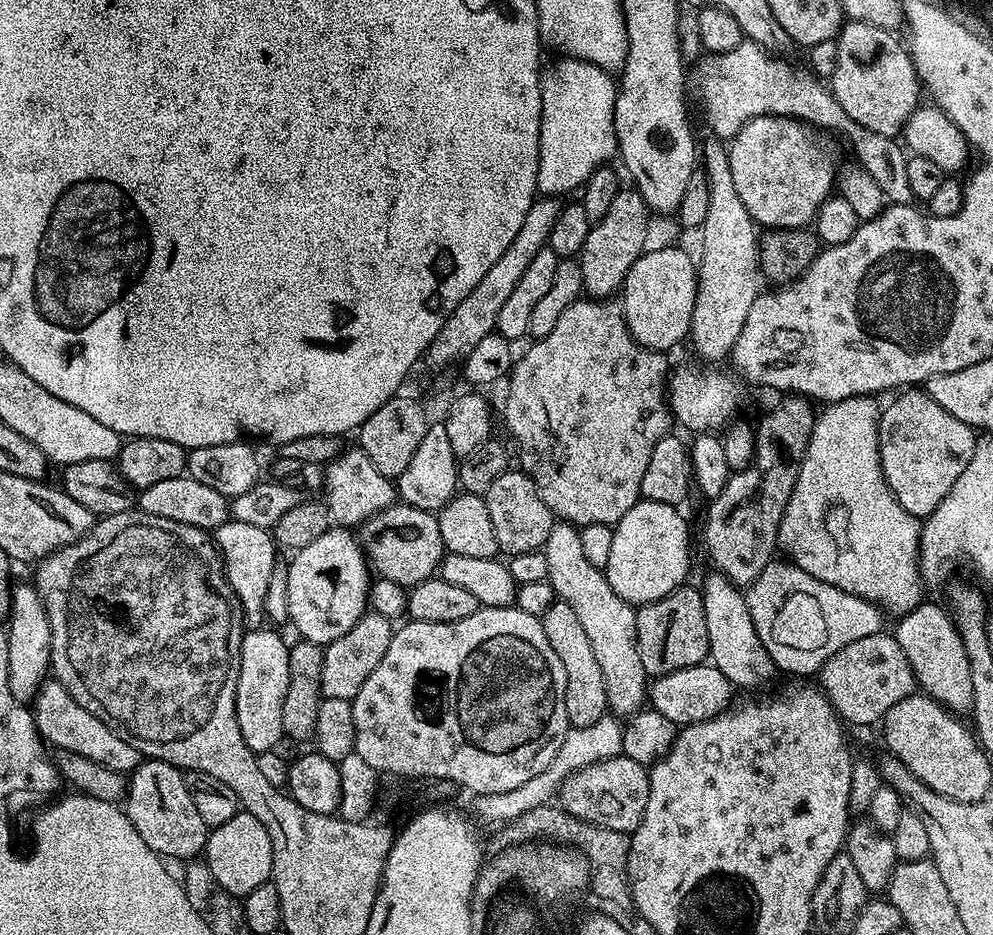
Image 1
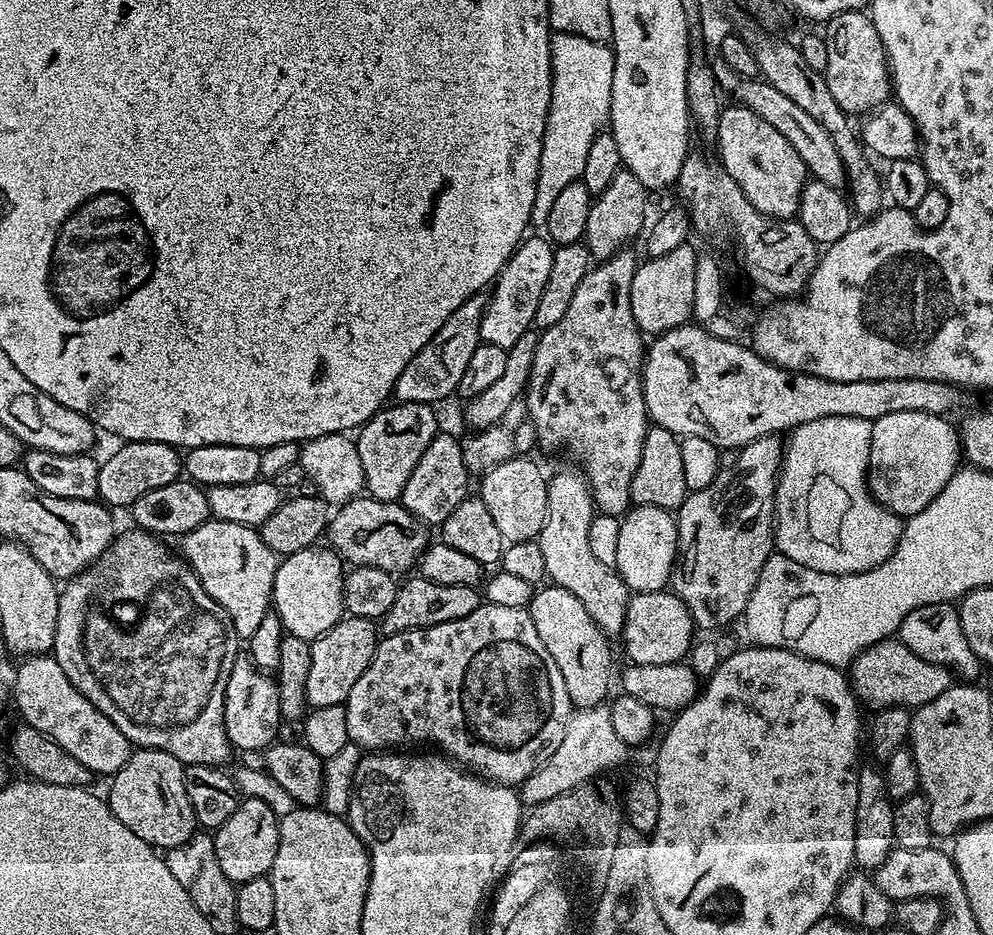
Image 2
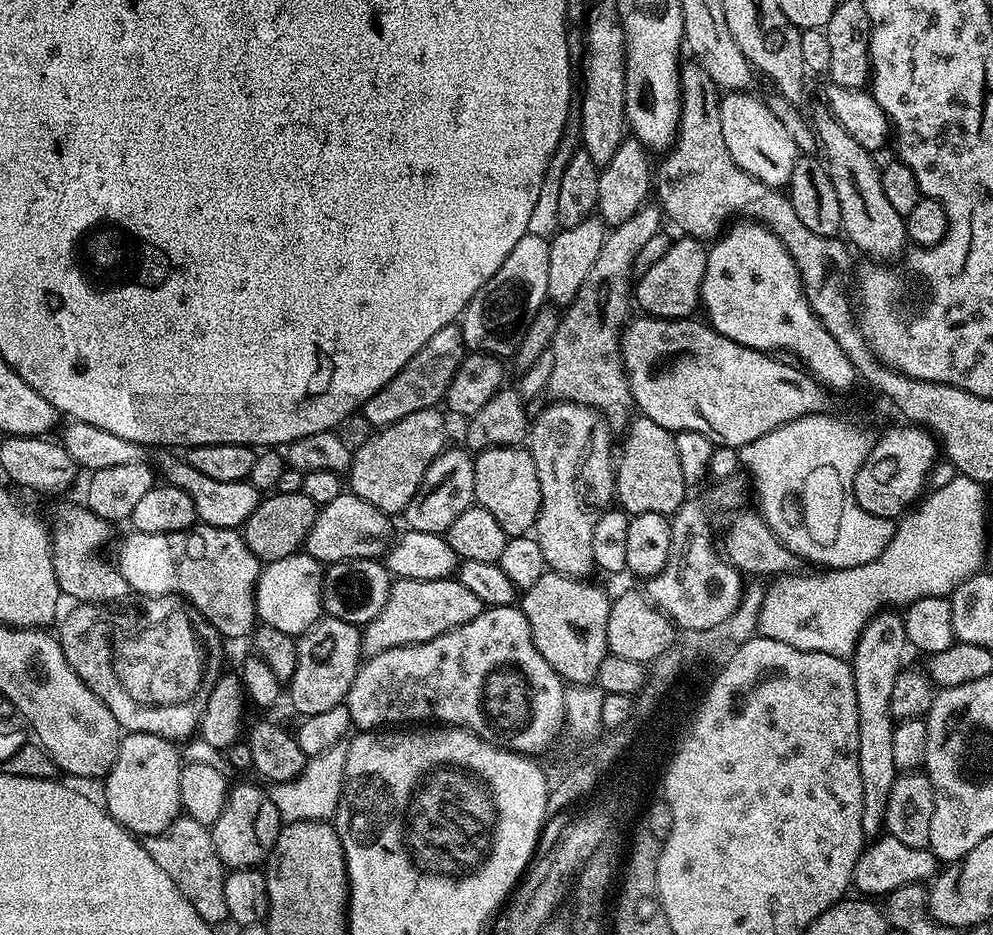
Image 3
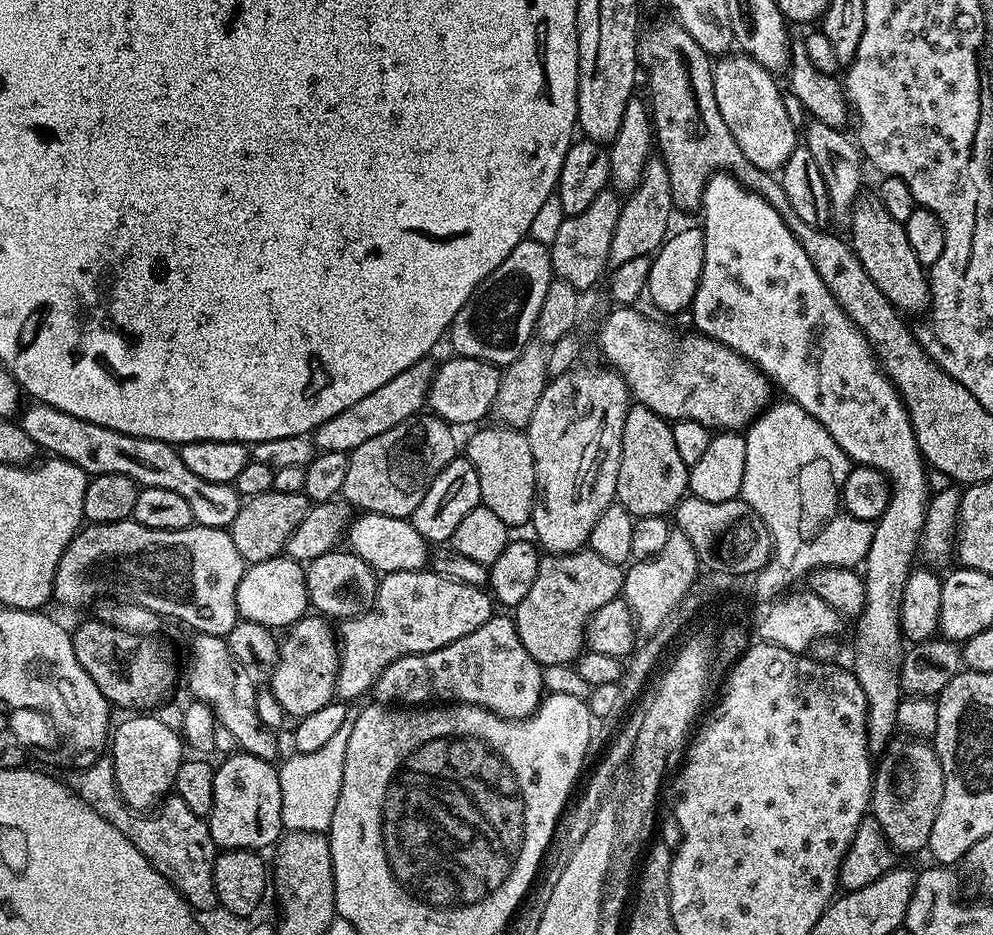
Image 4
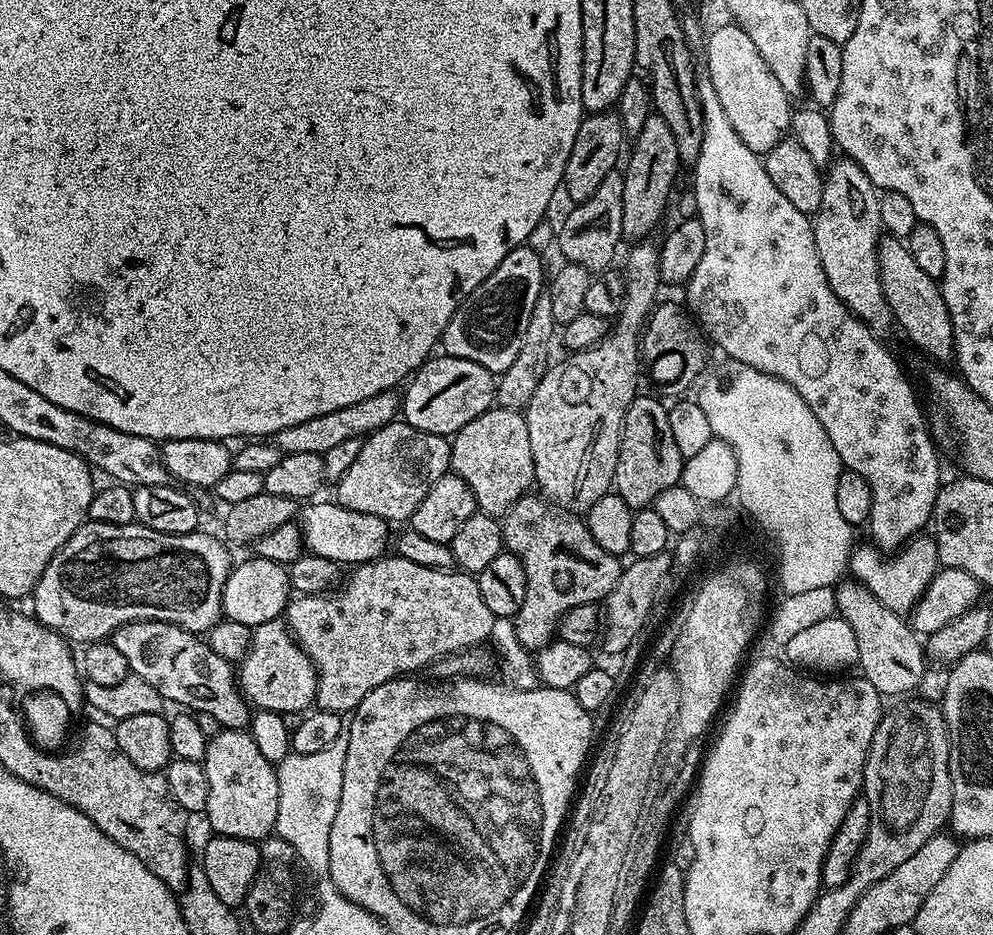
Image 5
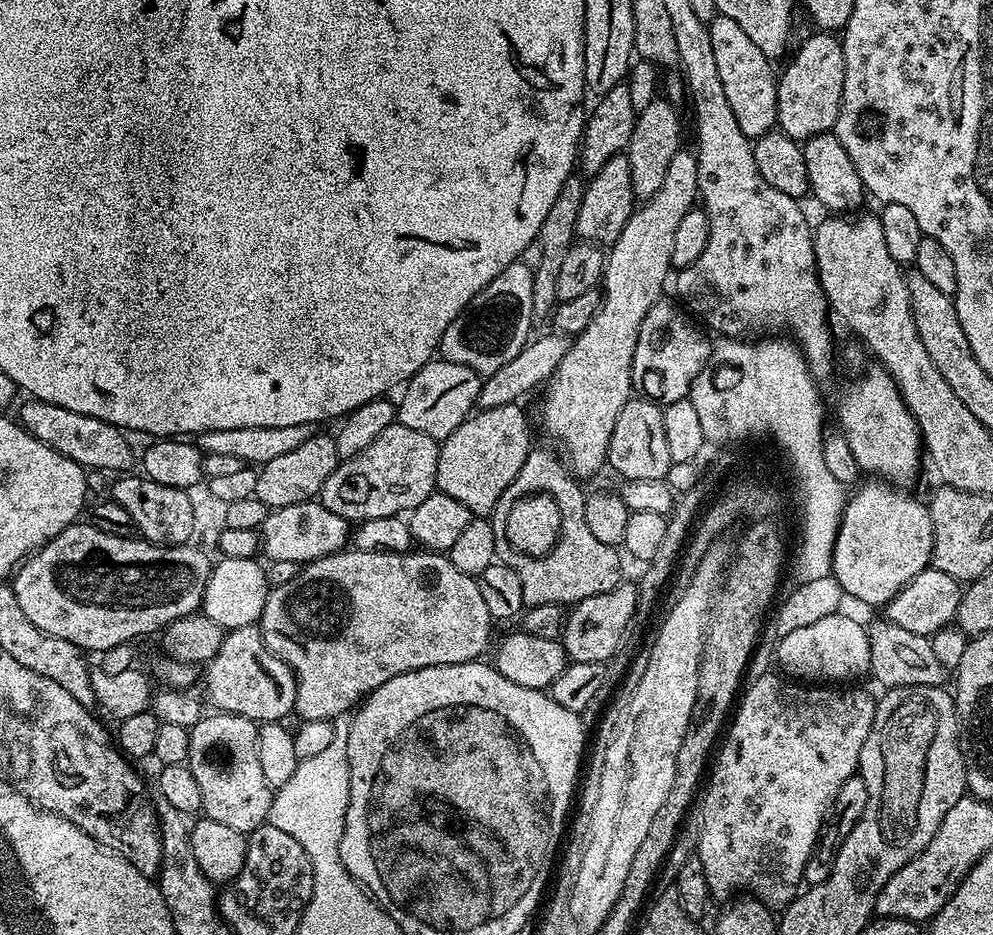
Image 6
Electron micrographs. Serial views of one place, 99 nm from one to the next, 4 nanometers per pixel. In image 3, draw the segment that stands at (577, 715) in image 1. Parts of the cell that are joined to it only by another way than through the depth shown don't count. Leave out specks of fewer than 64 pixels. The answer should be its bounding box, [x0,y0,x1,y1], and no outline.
[522,585,612,685]

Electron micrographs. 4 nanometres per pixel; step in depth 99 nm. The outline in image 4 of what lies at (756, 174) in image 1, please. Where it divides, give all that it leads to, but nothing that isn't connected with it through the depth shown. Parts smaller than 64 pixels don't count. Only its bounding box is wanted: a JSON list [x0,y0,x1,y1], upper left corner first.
[712,54,798,173]

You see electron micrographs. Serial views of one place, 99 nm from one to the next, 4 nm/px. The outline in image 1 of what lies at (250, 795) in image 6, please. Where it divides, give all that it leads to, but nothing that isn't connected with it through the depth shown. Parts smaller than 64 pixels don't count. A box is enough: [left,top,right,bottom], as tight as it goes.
[202,810,272,898]

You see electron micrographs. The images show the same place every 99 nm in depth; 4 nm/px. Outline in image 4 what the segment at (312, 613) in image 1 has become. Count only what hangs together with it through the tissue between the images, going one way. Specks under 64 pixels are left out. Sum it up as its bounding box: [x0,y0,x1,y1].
[236,554,309,630]

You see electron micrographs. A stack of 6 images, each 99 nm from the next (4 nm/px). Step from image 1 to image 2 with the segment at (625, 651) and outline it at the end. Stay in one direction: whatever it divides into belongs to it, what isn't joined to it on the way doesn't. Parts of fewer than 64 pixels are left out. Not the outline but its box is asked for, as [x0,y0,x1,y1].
[538,471,630,637]

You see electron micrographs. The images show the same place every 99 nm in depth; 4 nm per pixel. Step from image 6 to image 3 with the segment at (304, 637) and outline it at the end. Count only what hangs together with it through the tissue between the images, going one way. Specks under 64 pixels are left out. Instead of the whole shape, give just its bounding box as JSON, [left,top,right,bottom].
[360,578,486,657]

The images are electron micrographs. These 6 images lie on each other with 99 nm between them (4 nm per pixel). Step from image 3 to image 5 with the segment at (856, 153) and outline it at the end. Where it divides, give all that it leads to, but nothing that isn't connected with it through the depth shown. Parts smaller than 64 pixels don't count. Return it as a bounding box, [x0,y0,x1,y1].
[876,235,954,361]

